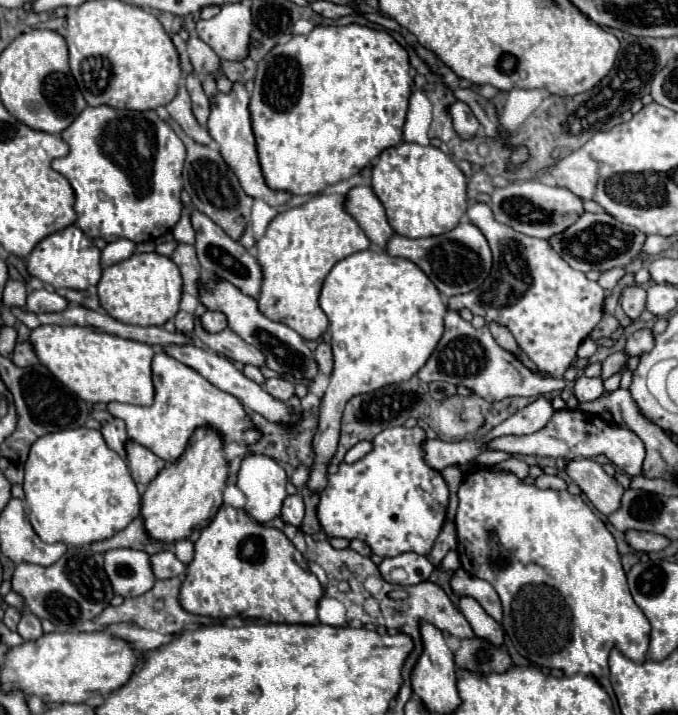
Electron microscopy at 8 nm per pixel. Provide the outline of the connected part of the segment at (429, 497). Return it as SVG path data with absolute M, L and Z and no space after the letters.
M419 425L411 429L391 427L373 437L373 449L363 459L355 461L353 465L339 465L339 471L327 477L327 487L321 491L321 501L317 507L317 517L325 533L329 537L361 539L379 557L395 557L405 551L427 555L431 551L431 545L435 545L435 537L439 535L445 523L449 487L441 473L425 463L425 439L427 435Z

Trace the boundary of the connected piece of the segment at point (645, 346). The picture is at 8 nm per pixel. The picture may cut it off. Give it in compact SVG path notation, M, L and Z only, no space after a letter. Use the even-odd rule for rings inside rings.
M639 329L635 331L629 339L627 339L627 345L625 345L625 353L629 357L635 357L635 355L643 355L647 351L651 351L655 345L655 337L653 337L653 331L651 329Z

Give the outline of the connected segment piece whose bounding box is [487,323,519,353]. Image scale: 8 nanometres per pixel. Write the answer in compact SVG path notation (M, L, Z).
M489 323L487 325L489 327L489 331L491 331L491 335L495 337L495 341L503 347L503 349L507 349L507 351L511 351L511 353L517 353L517 341L513 339L513 335L511 335L511 331L507 329L507 327L503 327L503 325L499 325L499 323Z

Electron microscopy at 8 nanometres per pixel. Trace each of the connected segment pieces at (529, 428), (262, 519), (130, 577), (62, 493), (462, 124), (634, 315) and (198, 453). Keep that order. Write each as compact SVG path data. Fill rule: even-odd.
M537 397L537 401L533 401L531 405L527 405L525 409L517 411L507 421L497 425L493 431L489 431L485 435L485 443L489 443L491 439L497 439L497 437L503 437L503 435L529 435L529 433L535 433L535 431L543 429L549 423L553 413L555 413L555 409L553 409L551 401L547 397Z
M247 455L241 461L237 483L247 497L245 511L259 523L267 523L281 513L287 497L287 473L267 455Z
M139 549L107 551L105 573L113 585L113 591L123 597L139 597L155 583L151 555Z
M65 429L39 437L29 451L25 463L25 503L29 505L29 521L35 533L45 543L65 545L91 545L113 537L119 529L125 529L141 511L141 495L127 469L127 463L107 447L101 431L97 429Z
M455 101L451 105L451 117L453 117L453 127L461 139L473 139L479 133L481 123L477 117L471 113L469 105L463 101Z
M639 285L623 287L621 291L621 307L635 321L645 311L645 289Z
M197 427L189 439L185 453L177 461L167 463L143 493L143 521L147 533L153 539L175 543L179 539L187 539L195 529L207 527L215 517L215 513L219 511L219 507L223 505L223 489L227 487L227 475L229 475L229 463L225 459L225 443L221 435L213 427Z

